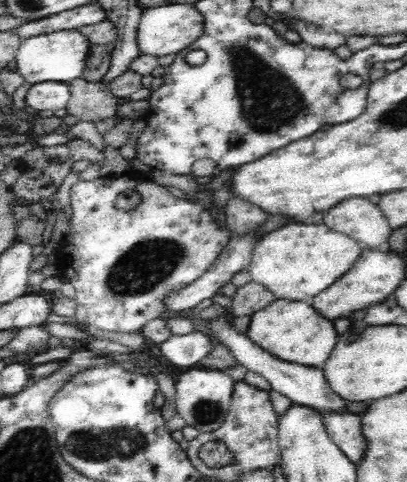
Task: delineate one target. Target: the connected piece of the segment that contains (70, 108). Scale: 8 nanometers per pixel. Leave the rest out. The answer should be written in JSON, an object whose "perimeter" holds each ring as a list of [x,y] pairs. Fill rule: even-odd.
{"perimeter":[[[77,78],[68,85],[70,98],[66,109],[78,121],[97,122],[109,119],[117,113],[117,98],[111,93],[107,83],[93,83]]]}

